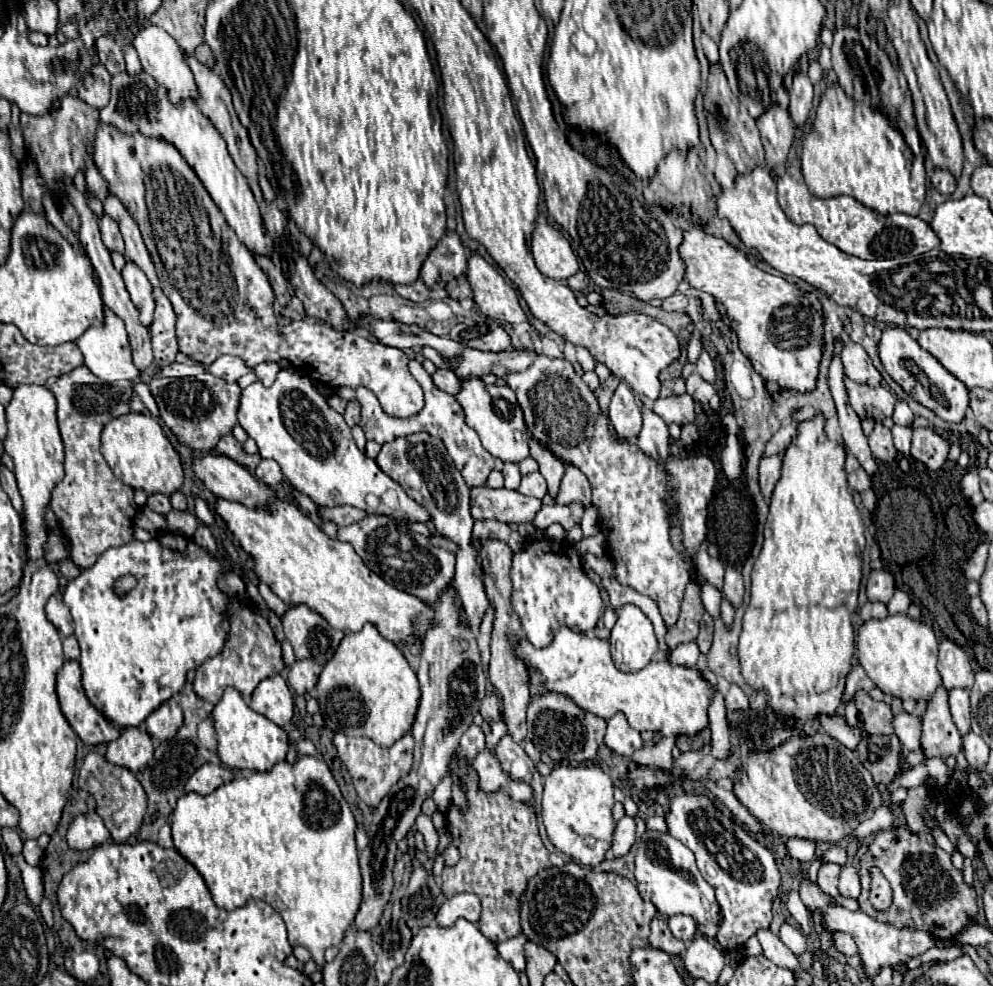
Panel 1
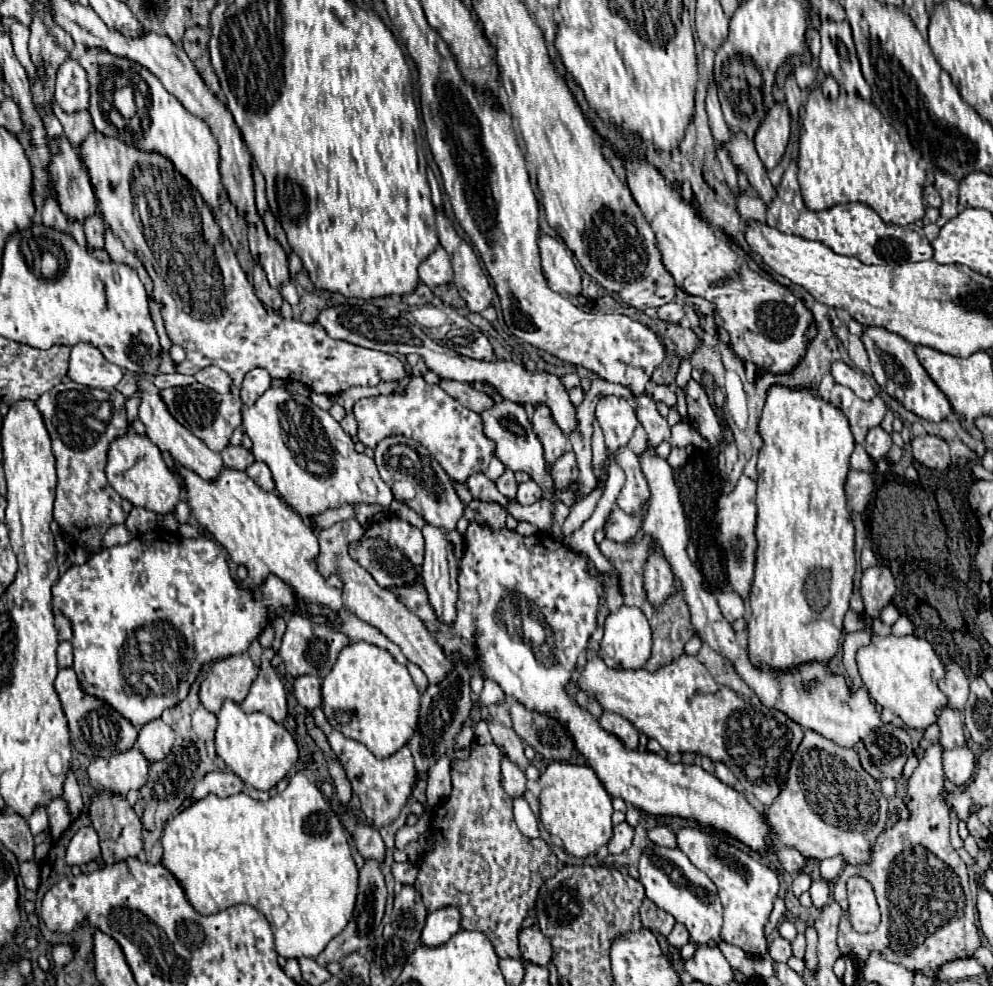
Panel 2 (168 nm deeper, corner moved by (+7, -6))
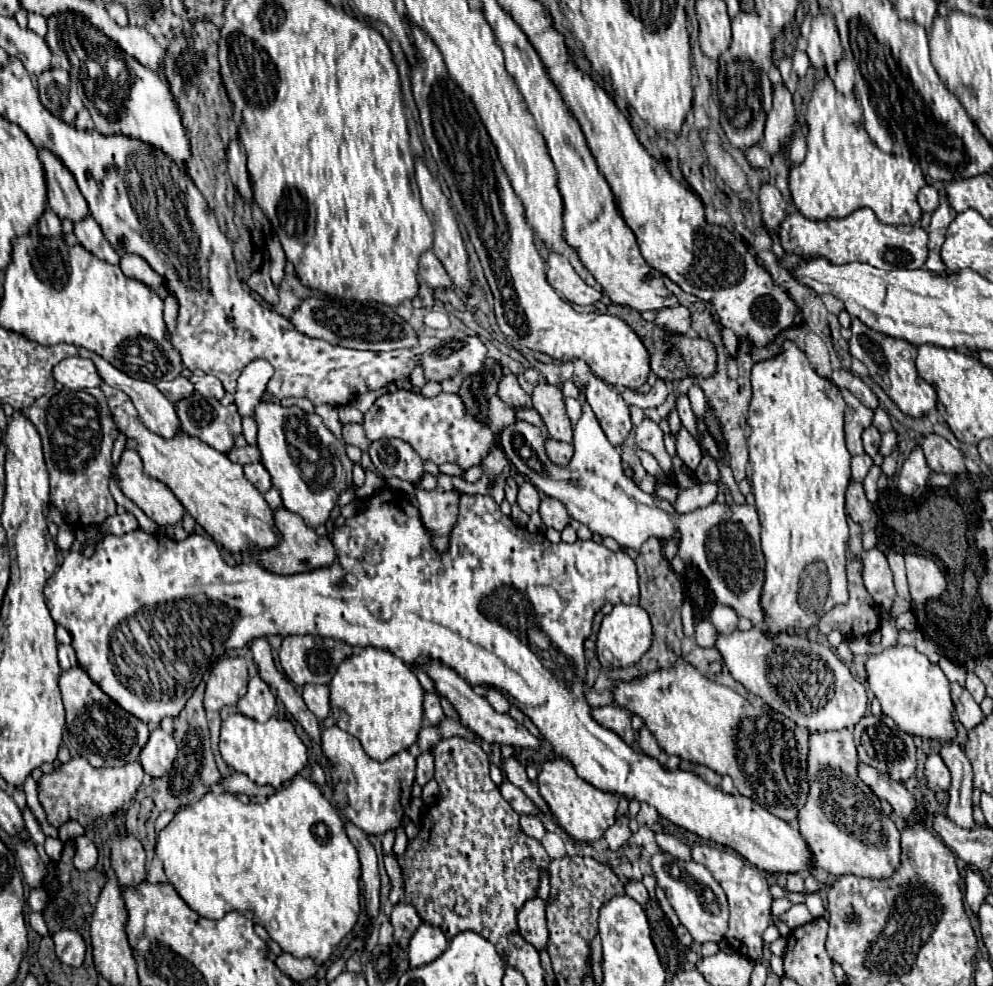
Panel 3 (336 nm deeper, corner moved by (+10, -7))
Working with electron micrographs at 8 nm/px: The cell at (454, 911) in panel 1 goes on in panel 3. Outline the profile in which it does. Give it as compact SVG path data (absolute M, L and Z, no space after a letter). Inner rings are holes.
M421 924L411 938L409 944L409 962L411 966L423 966L427 962L433 962L443 950L447 948L447 938L439 926L433 924Z

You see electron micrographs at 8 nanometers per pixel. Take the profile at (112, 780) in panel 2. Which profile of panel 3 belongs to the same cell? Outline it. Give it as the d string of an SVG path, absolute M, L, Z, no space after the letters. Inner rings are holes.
M75 758L61 764L53 774L43 774L39 780L39 802L47 814L47 820L59 828L67 820L87 824L97 816L113 814L121 810L137 792L143 782L143 768L139 762L129 762L121 768L93 768L87 758Z

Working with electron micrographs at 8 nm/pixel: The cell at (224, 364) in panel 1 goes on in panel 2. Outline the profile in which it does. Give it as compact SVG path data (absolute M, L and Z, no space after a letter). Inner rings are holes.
M206 367L206 369L198 371L194 377L196 377L198 383L214 389L216 393L228 393L230 385L232 385L230 377L222 369L218 369L218 367Z

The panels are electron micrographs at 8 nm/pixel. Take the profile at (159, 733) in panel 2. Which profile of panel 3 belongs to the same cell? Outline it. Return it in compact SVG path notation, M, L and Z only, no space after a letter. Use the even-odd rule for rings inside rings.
M155 728L151 730L147 744L139 754L139 762L149 776L157 778L159 774L165 774L171 768L175 754L177 754L177 744L173 734L165 732L163 728Z

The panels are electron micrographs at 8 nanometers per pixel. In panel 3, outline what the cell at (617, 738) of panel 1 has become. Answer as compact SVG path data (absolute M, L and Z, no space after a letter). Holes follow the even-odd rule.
M603 706L603 708L593 708L591 714L593 714L593 718L595 718L601 726L613 730L613 732L615 732L617 736L621 736L627 744L633 744L635 732L633 732L633 728L631 728L631 716L629 716L623 708L619 708L619 706Z

